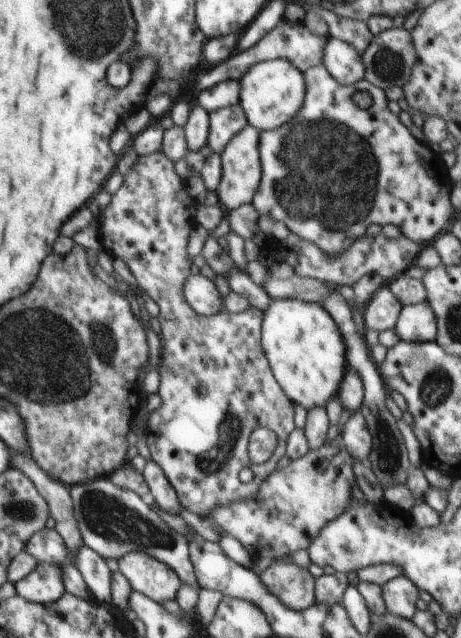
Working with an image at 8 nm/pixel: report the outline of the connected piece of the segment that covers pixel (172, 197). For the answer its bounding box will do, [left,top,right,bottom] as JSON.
[100,151,295,518]

